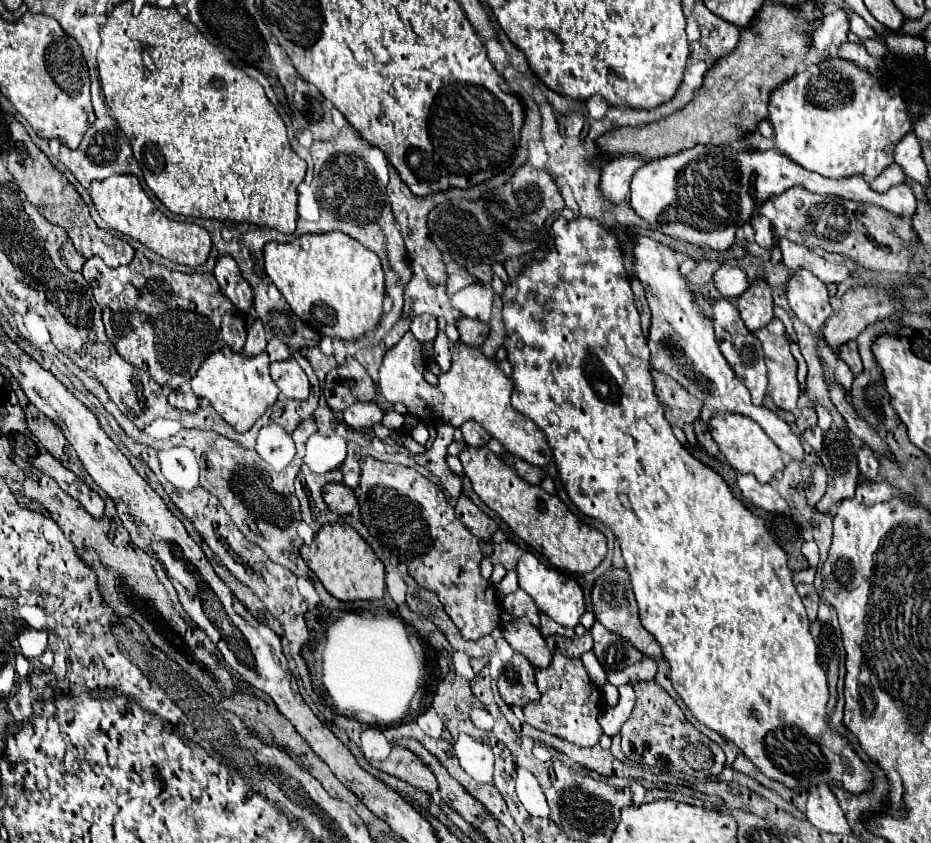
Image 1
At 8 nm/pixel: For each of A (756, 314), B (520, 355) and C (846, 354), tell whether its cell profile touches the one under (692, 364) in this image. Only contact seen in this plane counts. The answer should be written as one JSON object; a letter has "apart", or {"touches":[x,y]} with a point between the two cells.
{"A":"apart","B":{"touches":[649,351]},"C":"apart"}

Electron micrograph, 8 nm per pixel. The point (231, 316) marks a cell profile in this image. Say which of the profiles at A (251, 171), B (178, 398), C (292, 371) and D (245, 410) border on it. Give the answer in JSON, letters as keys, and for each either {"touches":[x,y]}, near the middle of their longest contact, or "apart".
{"A":"apart","B":{"touches":[178,388]},"C":"apart","D":{"touches":[210,356]}}

